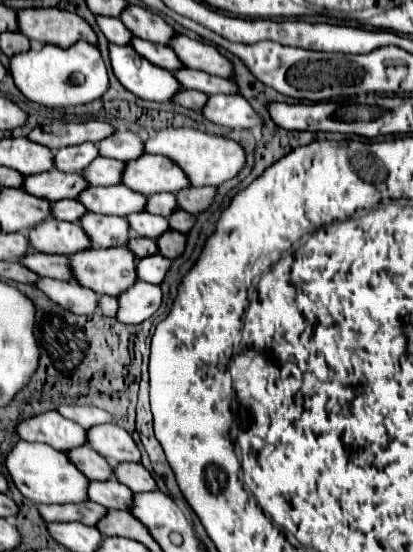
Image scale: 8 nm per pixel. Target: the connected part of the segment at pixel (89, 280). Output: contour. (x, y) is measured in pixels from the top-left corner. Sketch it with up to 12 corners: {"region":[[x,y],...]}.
{"region":[[124,246],[72,258],[76,282],[100,296],[136,284],[136,256]]}

